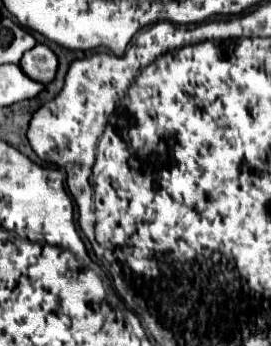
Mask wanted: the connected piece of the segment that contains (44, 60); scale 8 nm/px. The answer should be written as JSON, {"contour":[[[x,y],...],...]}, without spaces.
{"contour":[[[37,43],[31,51],[27,51],[19,63],[19,67],[23,69],[23,73],[43,85],[51,83],[55,79],[57,73],[57,57],[55,53],[47,47]]]}

